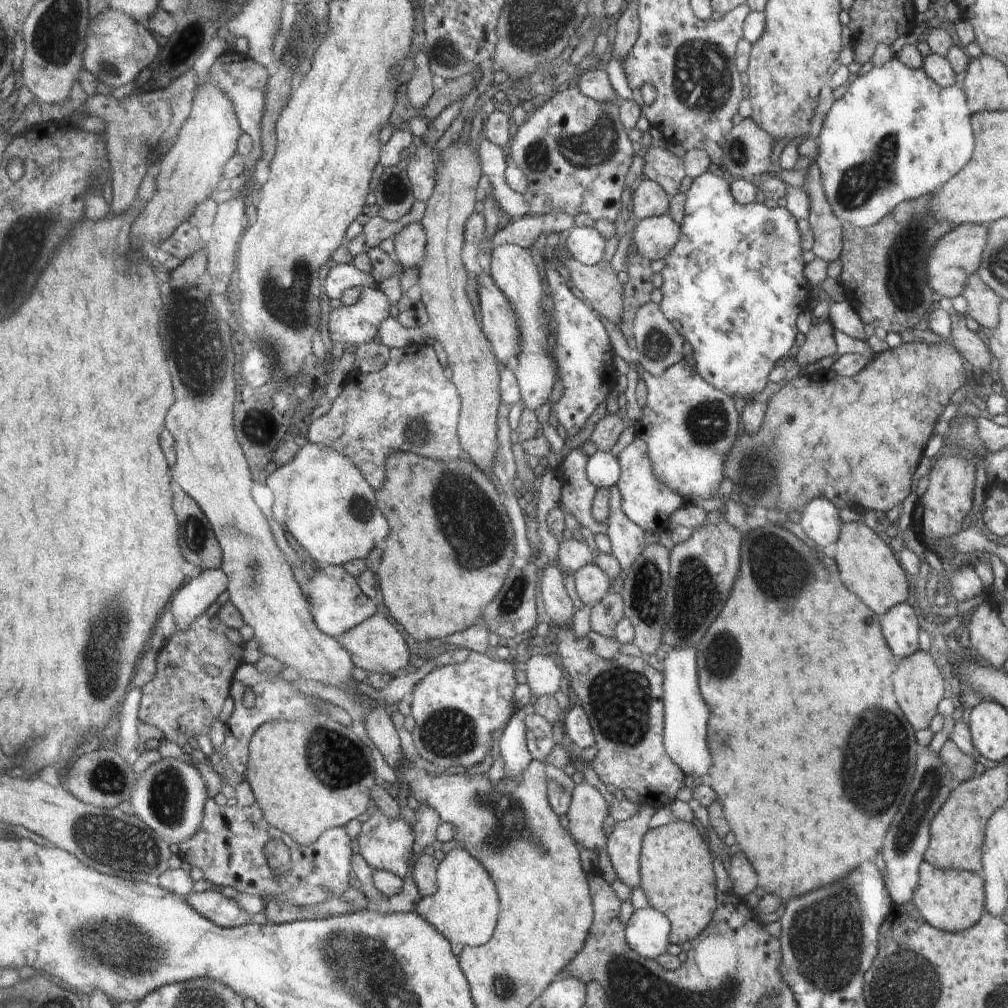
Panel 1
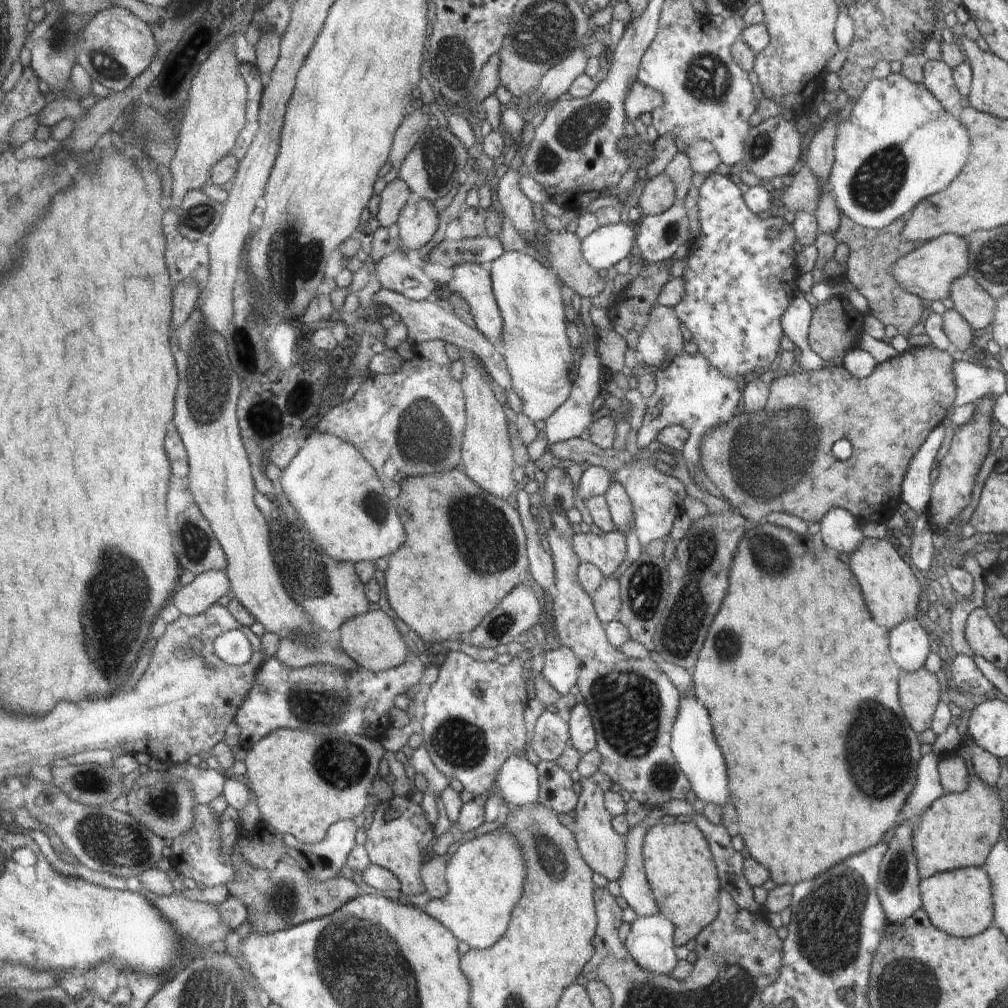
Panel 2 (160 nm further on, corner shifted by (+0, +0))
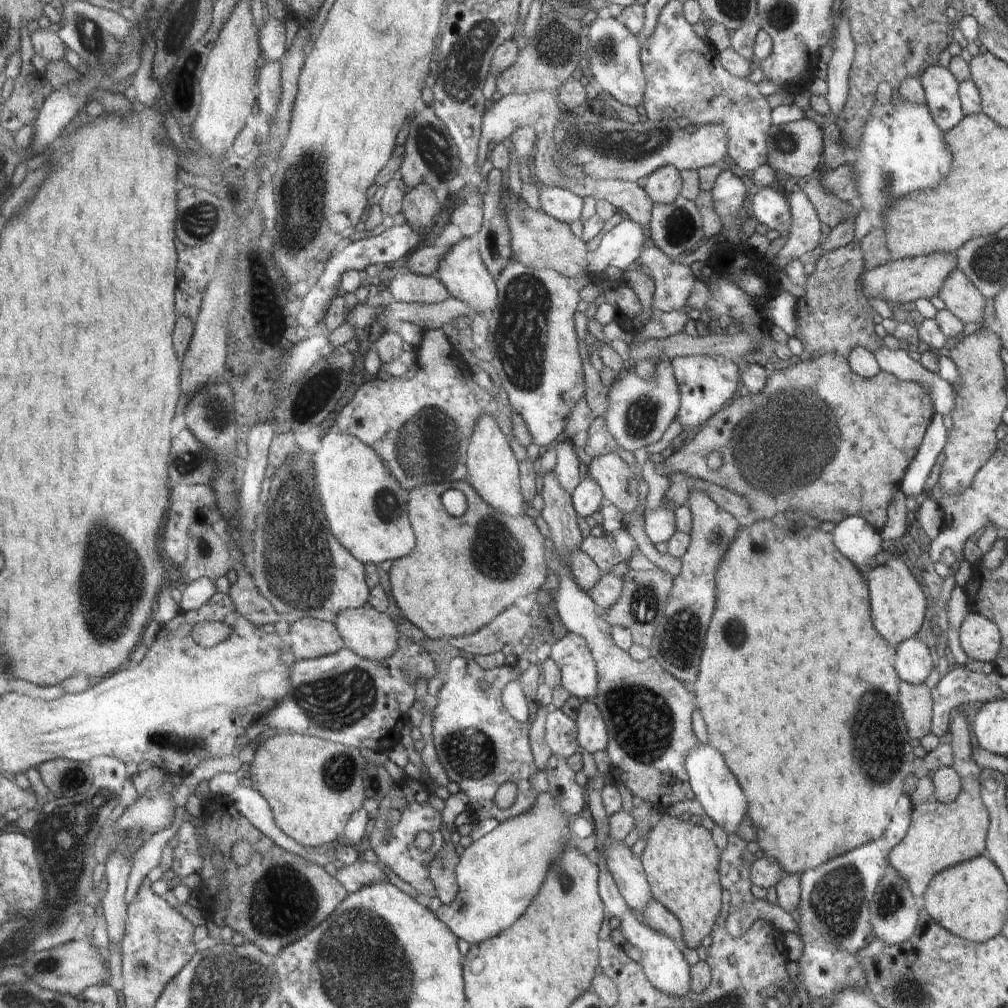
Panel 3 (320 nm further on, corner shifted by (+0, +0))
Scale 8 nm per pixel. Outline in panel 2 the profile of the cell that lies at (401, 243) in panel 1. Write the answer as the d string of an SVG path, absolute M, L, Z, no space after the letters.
M412 197L402 207L399 226L399 247L407 254L428 244L438 228L438 208L433 201Z

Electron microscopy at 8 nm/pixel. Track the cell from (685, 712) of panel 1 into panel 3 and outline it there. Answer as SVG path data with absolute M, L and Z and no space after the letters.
M698 746L687 755L685 761L687 774L691 776L692 790L695 791L695 798L700 802L702 808L713 822L720 826L727 835L738 835L740 822L746 814L746 796L742 788L738 786L736 778L724 764L722 756L710 748L710 746Z

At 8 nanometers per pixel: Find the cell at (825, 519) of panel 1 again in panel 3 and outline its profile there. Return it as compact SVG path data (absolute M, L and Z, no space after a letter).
M852 515L840 521L832 531L833 541L840 544L840 550L852 558L858 566L876 568L874 558L882 550L882 538L871 523L862 517Z

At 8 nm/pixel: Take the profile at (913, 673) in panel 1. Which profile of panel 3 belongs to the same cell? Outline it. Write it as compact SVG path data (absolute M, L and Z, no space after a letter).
M900 682L900 702L911 737L922 740L932 728L930 718L932 718L934 703L930 698L930 689L925 684L913 685Z

